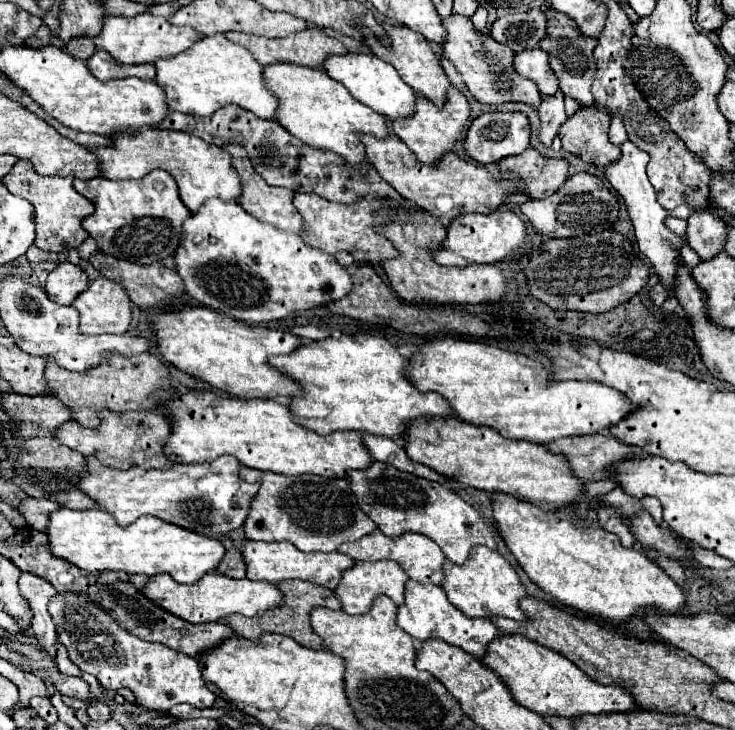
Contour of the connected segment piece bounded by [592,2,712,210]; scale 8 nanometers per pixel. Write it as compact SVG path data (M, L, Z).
M608 2L608 18L602 36L598 38L598 46L594 50L594 58L598 64L596 80L592 84L592 94L598 106L604 106L610 114L622 116L622 122L626 126L628 138L644 152L650 154L648 162L648 178L656 190L656 198L662 208L674 210L680 204L688 204L692 210L706 210L710 206L710 178L712 172L690 152L678 136L670 130L670 124L666 118L658 116L650 106L646 106L646 100L642 98L640 90L634 86L632 78L624 70L624 62L630 52L630 40L634 36L634 26L620 8L618 2Z

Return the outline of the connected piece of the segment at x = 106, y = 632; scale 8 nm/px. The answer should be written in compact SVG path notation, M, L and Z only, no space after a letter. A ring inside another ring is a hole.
M58 592L56 596L50 598L48 602L48 612L56 624L56 632L60 642L66 646L70 660L82 670L100 682L102 688L106 690L120 690L120 688L130 688L136 696L136 702L142 704L144 708L150 710L164 710L168 712L174 704L190 704L194 708L212 708L216 702L216 696L206 688L198 660L192 656L186 656L178 650L172 650L164 644L158 642L146 642L140 640L138 636L130 634L126 628L122 628L104 608L88 600L86 592Z

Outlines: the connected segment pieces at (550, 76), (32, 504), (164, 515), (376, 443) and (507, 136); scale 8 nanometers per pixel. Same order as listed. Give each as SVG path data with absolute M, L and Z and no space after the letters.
M534 48L534 50L524 50L514 56L514 70L520 76L526 76L538 84L540 94L554 96L558 92L558 80L548 64L548 56L544 50Z
M24 498L18 506L18 512L24 516L24 520L34 528L34 530L46 530L46 524L48 524L48 516L50 512L58 510L60 506L54 504L52 500L38 500L38 498Z
M86 456L86 474L78 482L78 490L110 512L120 526L140 516L154 516L204 536L222 536L242 528L250 512L248 506L258 492L258 484L248 484L238 476L240 466L232 456L220 456L212 462L174 464L166 470L144 470L138 466L116 470L106 468L94 456Z
M362 434L362 442L364 442L364 448L368 450L368 454L378 460L378 462L384 462L384 464L392 464L394 468L402 470L402 472L410 472L414 476L420 476L420 478L426 478L426 480L436 480L436 482L444 482L446 486L450 484L448 478L440 476L438 472L430 470L428 466L422 466L414 460L408 458L404 446L398 442L398 440L390 440L390 438L384 438L384 436L370 436L370 434Z
M488 112L478 116L476 120L472 120L468 132L466 132L466 140L464 140L464 154L480 164L490 164L490 162L498 162L506 156L514 156L520 154L528 148L530 144L530 126L528 126L528 118L520 112Z

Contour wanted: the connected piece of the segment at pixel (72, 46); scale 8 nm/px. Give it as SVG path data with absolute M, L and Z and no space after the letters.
M84 36L72 38L72 40L66 44L66 50L68 50L70 56L74 56L74 58L78 58L78 60L88 60L88 58L96 52L92 40L90 40L90 38L84 38Z

